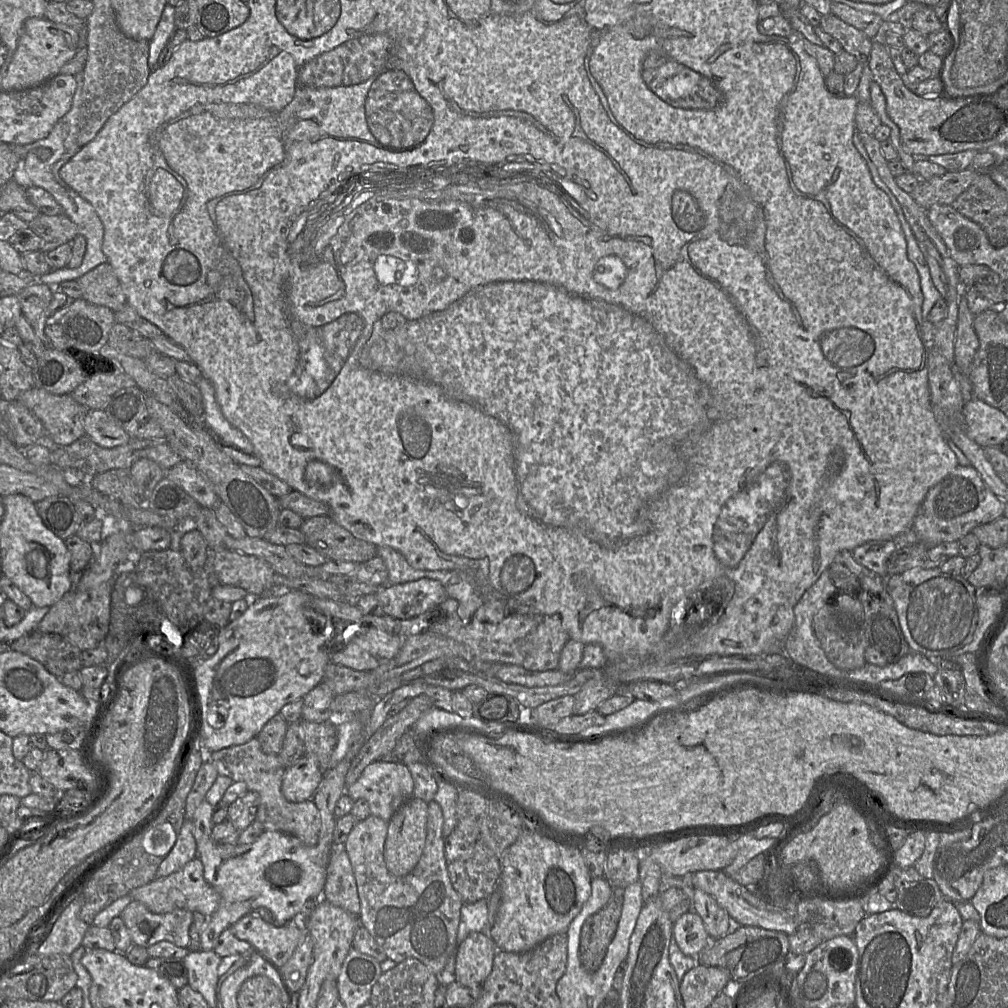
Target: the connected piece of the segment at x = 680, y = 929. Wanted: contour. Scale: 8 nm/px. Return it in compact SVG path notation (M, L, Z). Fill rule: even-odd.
M694 910L673 923L672 935L680 950L692 957L697 957L711 941L701 917Z

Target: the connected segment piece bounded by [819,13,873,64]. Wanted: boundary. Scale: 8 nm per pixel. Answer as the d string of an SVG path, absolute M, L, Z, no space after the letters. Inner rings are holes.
M833 14L821 15L821 28L833 36L843 47L843 51L855 56L859 63L867 64L873 41L862 31L842 21Z

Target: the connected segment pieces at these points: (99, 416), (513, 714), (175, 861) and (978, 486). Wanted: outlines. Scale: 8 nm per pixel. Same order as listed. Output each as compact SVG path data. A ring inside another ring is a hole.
M102 409L88 410L84 418L84 429L85 435L103 448L124 445L131 439Z
M488 694L482 701L473 704L473 717L484 723L516 721L520 714L521 706L508 695Z
M185 819L174 846L160 863L155 879L164 878L178 871L195 857L194 824L191 819Z
M958 465L927 492L913 521L914 539L927 546L958 541L974 527L989 523L1003 514L1004 504L982 480L978 471L972 465Z

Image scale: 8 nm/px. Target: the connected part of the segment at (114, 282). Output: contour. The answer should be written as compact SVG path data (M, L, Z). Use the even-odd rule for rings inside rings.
M108 262L94 267L77 279L83 292L83 299L94 305L119 311L126 303L120 282Z

